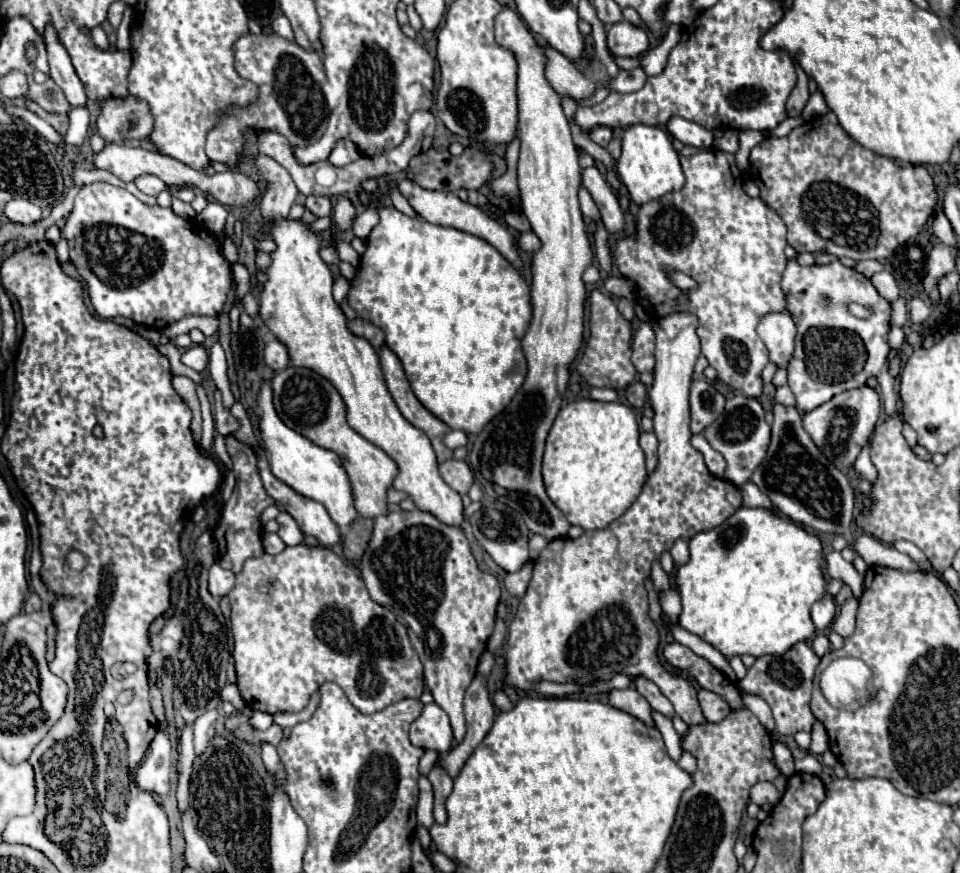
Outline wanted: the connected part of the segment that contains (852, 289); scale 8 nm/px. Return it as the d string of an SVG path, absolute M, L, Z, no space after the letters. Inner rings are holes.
M793 258L787 262L781 286L789 302L787 310L797 326L795 354L787 372L789 388L797 398L799 412L811 412L835 394L865 386L867 378L879 376L891 350L887 342L891 304L875 290L869 278L841 262L801 266ZM851 302L869 308L869 318L855 318L847 310L847 304Z

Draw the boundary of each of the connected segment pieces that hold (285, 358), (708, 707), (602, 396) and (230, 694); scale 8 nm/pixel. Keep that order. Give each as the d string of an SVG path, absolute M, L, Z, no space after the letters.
M271 340L265 346L265 362L267 366L289 366L289 352L287 346L279 340Z
M699 690L699 704L707 722L721 722L727 714L731 714L729 702L723 696L709 690Z
M592 388L589 395L593 400L602 402L613 402L618 398L618 392L609 388Z
M229 684L229 688L223 690L223 700L229 700L237 708L243 708L245 706L245 702L243 702L243 698L241 698L241 694L239 694L239 690L237 690L235 684Z

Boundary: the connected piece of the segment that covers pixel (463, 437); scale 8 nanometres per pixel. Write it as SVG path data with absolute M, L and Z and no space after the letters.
M453 430L453 432L449 432L449 434L445 436L445 444L447 444L447 448L451 448L451 450L455 450L455 448L459 448L459 446L465 446L465 444L467 444L467 434L461 432L461 430Z

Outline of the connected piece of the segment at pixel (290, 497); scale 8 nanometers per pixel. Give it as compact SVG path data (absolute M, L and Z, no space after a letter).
M257 450L257 460L259 460L259 474L263 478L267 494L273 500L277 500L297 520L303 534L315 536L317 542L323 544L323 546L339 544L341 542L339 526L331 520L331 516L323 508L323 504L319 504L311 498L299 496L287 484L277 480L269 470L269 464L267 464L267 458L265 458L263 450Z

